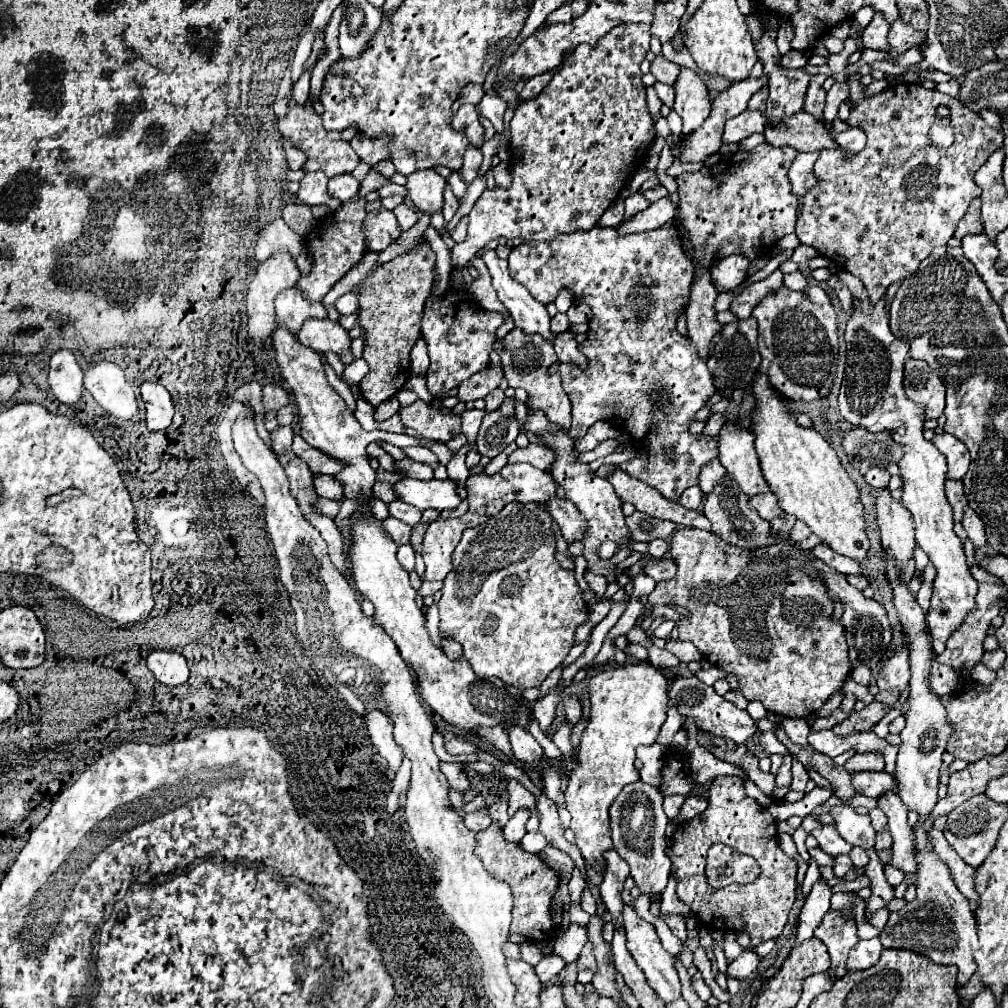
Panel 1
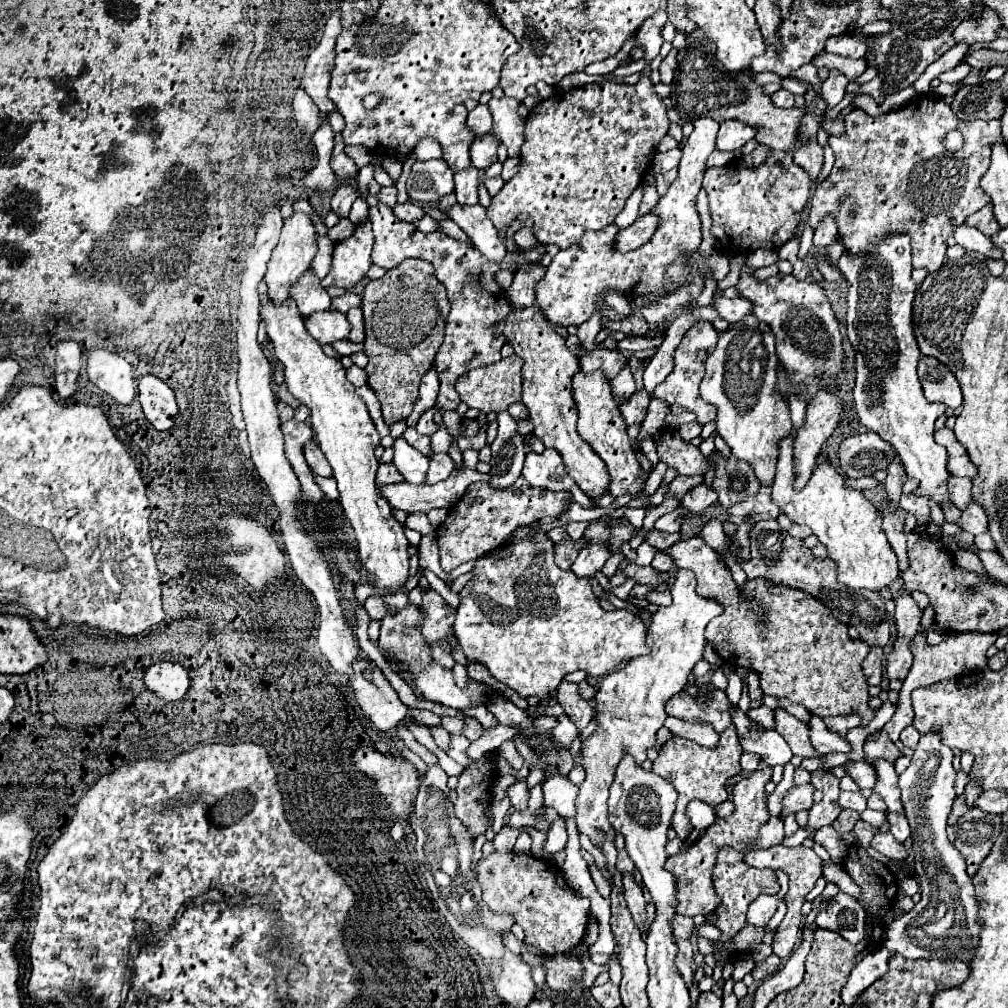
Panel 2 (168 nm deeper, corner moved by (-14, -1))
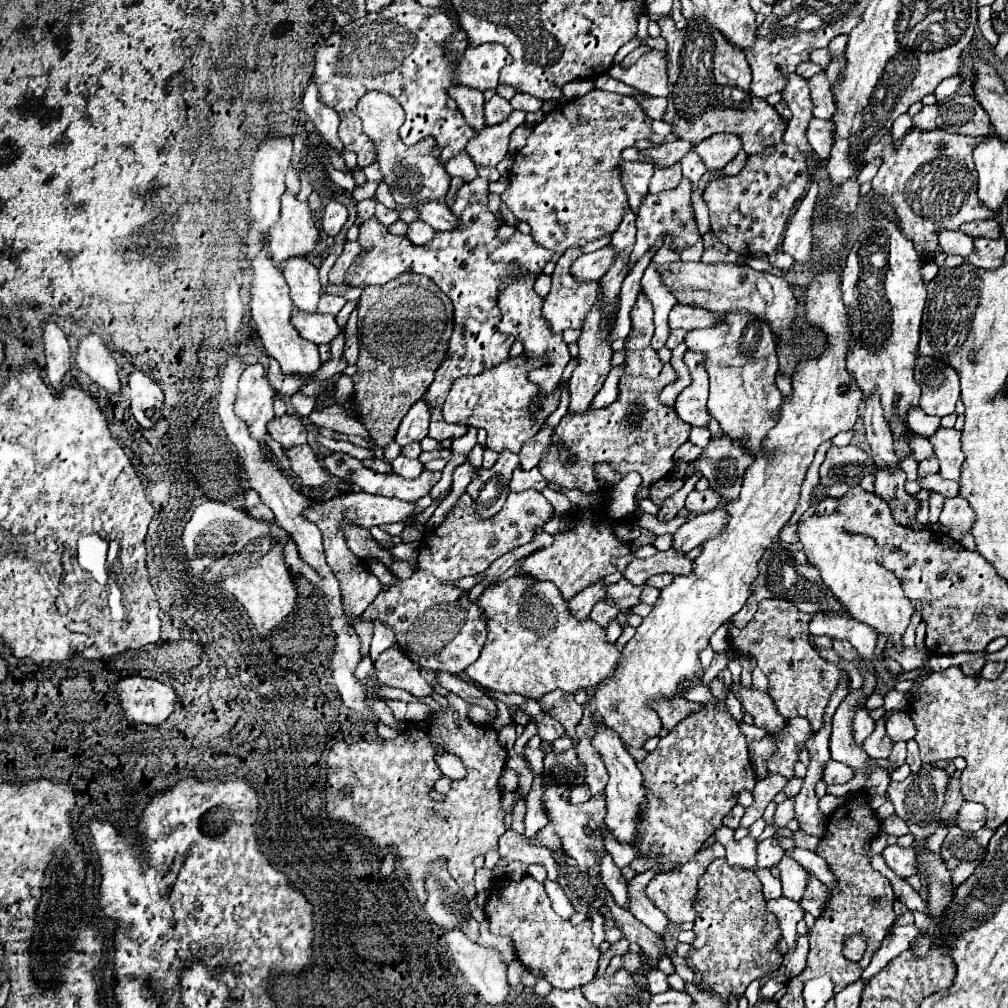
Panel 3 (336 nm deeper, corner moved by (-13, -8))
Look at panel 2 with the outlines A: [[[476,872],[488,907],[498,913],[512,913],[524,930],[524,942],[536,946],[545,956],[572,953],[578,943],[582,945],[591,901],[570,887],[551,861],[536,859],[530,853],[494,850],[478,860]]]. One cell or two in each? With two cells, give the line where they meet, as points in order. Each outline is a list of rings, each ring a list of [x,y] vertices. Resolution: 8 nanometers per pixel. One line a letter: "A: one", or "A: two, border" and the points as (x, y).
A: one

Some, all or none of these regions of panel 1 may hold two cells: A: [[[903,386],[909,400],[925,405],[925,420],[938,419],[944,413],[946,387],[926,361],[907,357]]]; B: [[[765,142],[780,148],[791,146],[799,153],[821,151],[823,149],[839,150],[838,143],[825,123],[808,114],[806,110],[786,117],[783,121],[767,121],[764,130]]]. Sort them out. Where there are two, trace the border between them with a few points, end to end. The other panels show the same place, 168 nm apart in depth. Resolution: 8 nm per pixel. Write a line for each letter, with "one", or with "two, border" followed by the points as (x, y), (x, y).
A: one
B: one

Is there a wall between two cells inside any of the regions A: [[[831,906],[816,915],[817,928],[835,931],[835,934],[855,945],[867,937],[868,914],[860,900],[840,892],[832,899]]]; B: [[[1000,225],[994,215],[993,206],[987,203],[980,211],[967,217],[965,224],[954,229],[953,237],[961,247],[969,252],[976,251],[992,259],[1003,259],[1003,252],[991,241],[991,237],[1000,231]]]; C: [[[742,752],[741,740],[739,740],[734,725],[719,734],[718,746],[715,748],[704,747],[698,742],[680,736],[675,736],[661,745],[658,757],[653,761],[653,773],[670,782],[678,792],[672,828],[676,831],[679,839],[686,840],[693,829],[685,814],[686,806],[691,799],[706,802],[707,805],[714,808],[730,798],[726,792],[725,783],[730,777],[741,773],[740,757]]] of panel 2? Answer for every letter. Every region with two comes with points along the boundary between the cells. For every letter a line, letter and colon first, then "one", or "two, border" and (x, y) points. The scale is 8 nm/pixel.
A: one
B: two, border (965, 224), (977, 228), (983, 234), (990, 237)
C: one

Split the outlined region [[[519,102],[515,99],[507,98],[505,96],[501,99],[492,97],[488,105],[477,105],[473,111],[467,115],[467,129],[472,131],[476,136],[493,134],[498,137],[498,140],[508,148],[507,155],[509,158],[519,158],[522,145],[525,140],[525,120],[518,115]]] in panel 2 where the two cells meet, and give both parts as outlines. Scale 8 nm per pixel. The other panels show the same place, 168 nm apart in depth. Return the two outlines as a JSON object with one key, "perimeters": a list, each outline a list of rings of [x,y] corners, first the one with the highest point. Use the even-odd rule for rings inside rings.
{"perimeters":[[[[505,96],[501,97],[501,99],[492,97],[488,103],[493,117],[493,135],[498,137],[498,140],[508,148],[507,155],[509,158],[519,158],[525,140],[525,120],[521,119],[518,115],[518,105],[518,101]]],[[[477,105],[467,115],[467,129],[476,136],[493,134],[493,117],[488,105]]]]}

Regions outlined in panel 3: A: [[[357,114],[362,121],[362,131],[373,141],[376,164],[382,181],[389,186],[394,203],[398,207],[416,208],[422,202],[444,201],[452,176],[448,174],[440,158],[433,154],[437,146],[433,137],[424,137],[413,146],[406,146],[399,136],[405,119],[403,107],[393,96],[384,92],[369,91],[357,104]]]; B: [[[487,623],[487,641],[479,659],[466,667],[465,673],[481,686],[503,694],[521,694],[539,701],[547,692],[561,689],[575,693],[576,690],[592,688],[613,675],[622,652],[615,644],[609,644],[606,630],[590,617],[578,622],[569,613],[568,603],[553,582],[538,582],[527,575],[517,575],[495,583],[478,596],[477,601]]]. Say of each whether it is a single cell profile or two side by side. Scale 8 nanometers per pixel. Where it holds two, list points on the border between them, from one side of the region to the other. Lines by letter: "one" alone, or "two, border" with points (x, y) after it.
A: one
B: one

